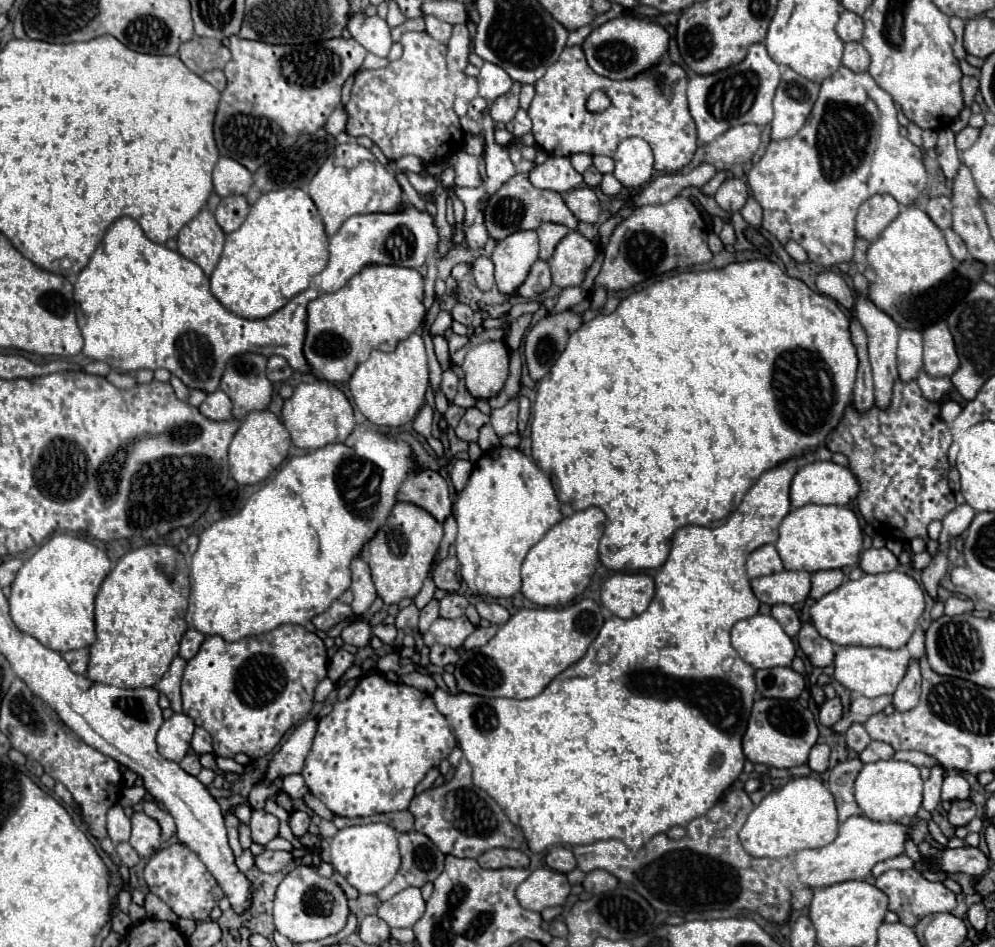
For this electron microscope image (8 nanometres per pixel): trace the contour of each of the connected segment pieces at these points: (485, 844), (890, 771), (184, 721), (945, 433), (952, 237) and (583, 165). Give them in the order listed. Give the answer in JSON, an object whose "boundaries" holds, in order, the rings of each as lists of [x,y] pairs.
{"boundaries":[[[[467,760],[455,770],[449,784],[429,788],[415,796],[409,804],[409,812],[415,816],[415,830],[429,836],[443,854],[453,854],[457,858],[479,858],[491,848],[523,848],[525,836],[519,826],[515,826],[501,806],[481,788],[471,782],[471,766]]],[[[879,760],[865,764],[855,780],[855,800],[857,806],[863,810],[863,816],[875,822],[899,822],[913,818],[921,808],[921,794],[923,794],[923,780],[919,776],[917,766],[909,762],[897,760]]],[[[173,714],[157,732],[157,746],[159,754],[167,760],[181,762],[183,756],[189,752],[189,742],[195,730],[193,718],[187,714]]],[[[897,380],[889,408],[881,410],[873,406],[867,412],[859,412],[849,404],[837,428],[825,438],[825,446],[831,452],[841,452],[849,458],[849,468],[859,478],[861,492],[857,504],[865,522],[887,540],[909,542],[917,536],[923,538],[931,556],[939,552],[939,542],[929,538],[929,522],[943,520],[957,506],[947,484],[947,450],[953,434],[941,420],[941,406],[949,400],[965,406],[965,398],[955,390],[945,394],[945,400],[929,402],[915,380]]],[[[947,228],[947,230],[945,230],[945,240],[947,240],[947,244],[949,244],[949,250],[951,250],[953,258],[959,260],[959,262],[963,262],[965,256],[967,256],[967,248],[965,248],[963,240],[959,238],[959,234],[955,234],[951,228]]],[[[573,154],[573,156],[569,156],[569,160],[571,160],[571,164],[577,172],[583,172],[591,166],[591,156],[589,154]]]]}

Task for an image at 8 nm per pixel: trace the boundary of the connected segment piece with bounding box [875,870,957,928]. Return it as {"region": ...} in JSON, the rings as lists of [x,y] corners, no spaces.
{"region":[[[887,870],[877,880],[875,886],[887,894],[889,898],[889,910],[899,916],[899,920],[907,926],[915,926],[923,916],[935,914],[935,912],[951,912],[955,908],[955,894],[945,888],[941,882],[929,882],[925,880],[917,870]]]}

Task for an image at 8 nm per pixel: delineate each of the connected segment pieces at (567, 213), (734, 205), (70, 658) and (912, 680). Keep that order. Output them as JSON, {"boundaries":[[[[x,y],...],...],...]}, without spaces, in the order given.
{"boundaries":[[[[523,158],[517,164],[515,178],[505,182],[501,186],[501,190],[489,200],[489,204],[485,208],[485,226],[487,226],[487,232],[491,238],[503,240],[519,230],[537,230],[541,222],[555,222],[555,224],[567,226],[569,230],[577,230],[577,218],[571,214],[571,210],[565,206],[563,198],[557,192],[539,190],[539,188],[531,186],[531,182],[527,180],[527,174],[533,166],[535,166],[533,162]]],[[[729,178],[725,180],[719,190],[715,192],[715,200],[717,204],[727,210],[727,212],[741,212],[741,208],[745,206],[749,196],[747,184],[741,178]]],[[[87,648],[65,652],[63,658],[67,660],[67,664],[71,666],[71,670],[73,670],[75,674],[85,674],[85,672],[87,672],[87,662],[89,662],[89,650],[87,650]]],[[[911,662],[905,678],[897,686],[893,694],[893,706],[899,712],[907,712],[919,704],[919,694],[921,694],[921,674],[919,674],[919,662]]]]}

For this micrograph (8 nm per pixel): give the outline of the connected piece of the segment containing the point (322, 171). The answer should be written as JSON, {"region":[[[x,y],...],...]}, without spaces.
{"region":[[[355,140],[337,144],[337,148],[309,182],[309,196],[321,212],[329,236],[333,236],[349,216],[367,212],[395,212],[403,208],[401,186],[397,184],[393,172],[387,170],[371,154],[371,150],[359,146]]]}

